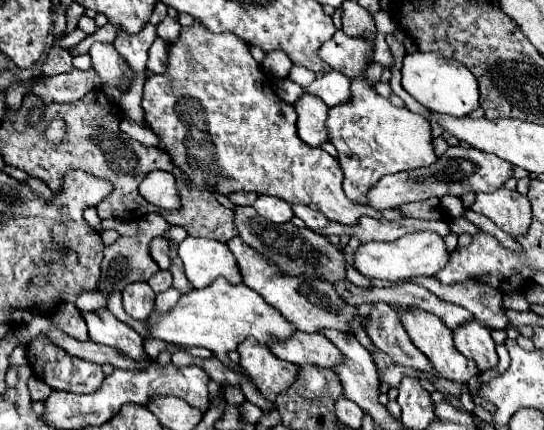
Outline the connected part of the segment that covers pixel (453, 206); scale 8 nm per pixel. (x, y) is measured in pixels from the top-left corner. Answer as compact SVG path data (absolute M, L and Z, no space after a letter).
M442 197L442 209L452 215L452 217L462 217L464 215L464 207L462 207L462 201L456 199L456 197Z

